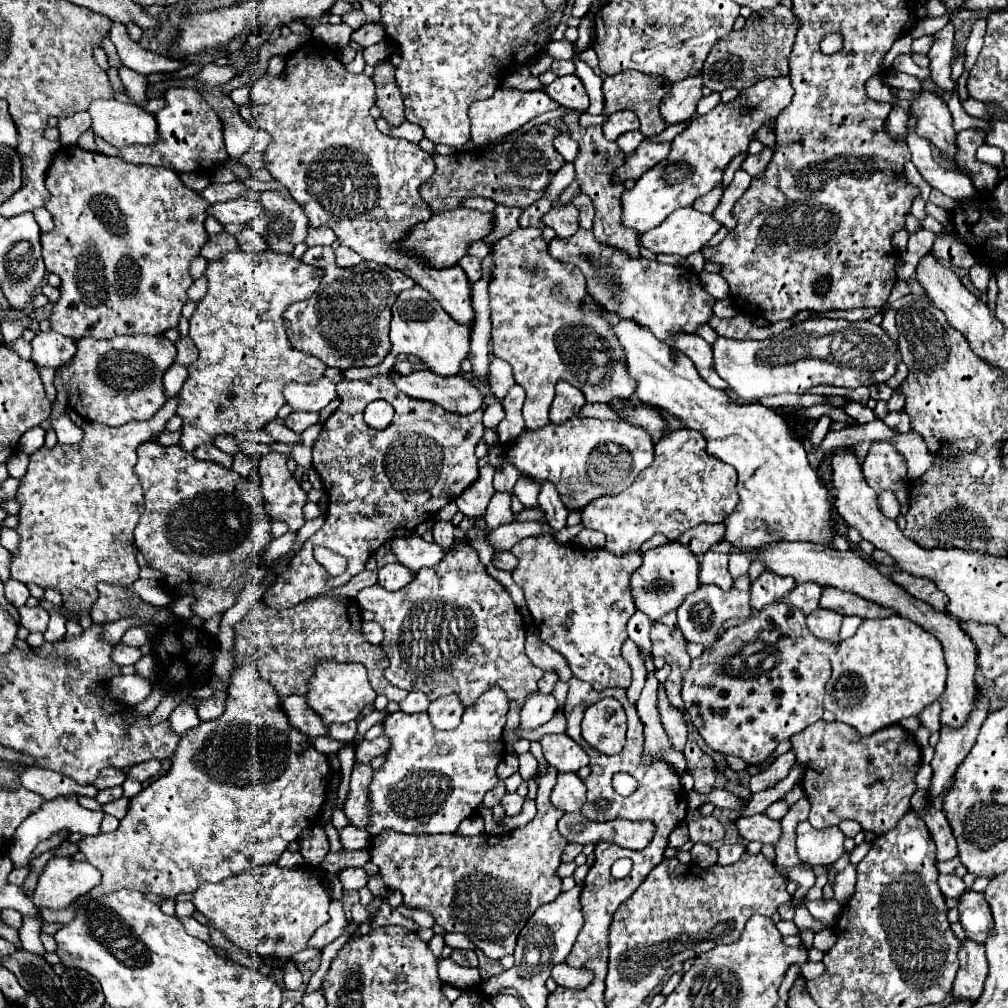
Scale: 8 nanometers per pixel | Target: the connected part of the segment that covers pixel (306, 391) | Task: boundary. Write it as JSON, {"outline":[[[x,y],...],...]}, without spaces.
{"outline":[[[326,377],[316,383],[288,383],[284,399],[294,411],[320,411],[336,399],[336,385]]]}

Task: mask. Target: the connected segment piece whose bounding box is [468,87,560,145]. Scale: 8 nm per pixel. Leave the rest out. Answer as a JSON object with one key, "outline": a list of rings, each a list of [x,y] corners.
{"outline":[[[498,87],[490,99],[472,103],[472,107],[468,111],[470,123],[472,123],[472,141],[474,141],[474,145],[484,145],[484,143],[488,143],[492,139],[506,137],[510,133],[520,131],[534,117],[538,117],[542,113],[548,113],[548,111],[556,111],[558,107],[560,105],[554,99],[550,99],[550,95],[544,89],[520,91],[520,89]]]}

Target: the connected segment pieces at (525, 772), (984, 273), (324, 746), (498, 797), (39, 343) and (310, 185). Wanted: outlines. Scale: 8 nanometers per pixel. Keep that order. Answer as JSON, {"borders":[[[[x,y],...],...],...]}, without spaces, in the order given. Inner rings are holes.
{"borders":[[[[530,751],[518,755],[518,759],[520,759],[520,775],[522,775],[524,781],[528,781],[536,773],[538,763],[536,763],[536,759],[534,759],[534,755]]],[[[974,265],[974,267],[970,269],[970,279],[972,279],[972,283],[974,283],[974,287],[978,289],[980,295],[988,291],[988,281],[990,281],[990,277],[992,277],[992,273],[990,273],[990,269],[988,269],[986,265]]],[[[310,737],[310,743],[318,747],[318,751],[324,751],[324,753],[336,753],[344,745],[342,741],[334,741],[330,737]]],[[[500,781],[500,785],[496,785],[492,791],[488,791],[488,795],[484,795],[482,805],[484,805],[486,809],[492,809],[492,807],[496,807],[496,805],[502,801],[504,795],[506,795],[506,787],[504,787],[504,783]]],[[[56,331],[38,333],[32,341],[32,361],[44,367],[62,367],[76,353],[76,341]]],[[[310,41],[296,49],[292,55],[288,55],[282,75],[278,77],[262,75],[260,79],[256,79],[252,83],[250,99],[256,103],[252,109],[256,127],[272,135],[272,143],[264,153],[264,159],[268,161],[268,171],[276,181],[286,185],[294,201],[300,203],[300,207],[308,215],[310,225],[314,227],[324,225],[334,229],[340,243],[356,251],[366,261],[382,263],[392,269],[400,267],[402,271],[408,267],[418,267],[422,273],[419,271],[417,273],[417,269],[403,273],[416,285],[426,289],[432,297],[436,297],[442,309],[456,323],[472,325],[476,311],[472,307],[468,277],[460,267],[436,269],[428,267],[422,259],[412,259],[394,251],[394,241],[402,239],[414,223],[428,221],[432,217],[432,211],[428,203],[420,199],[418,189],[422,183],[426,183],[426,179],[434,175],[436,165],[432,155],[422,151],[418,143],[396,139],[376,129],[374,117],[370,117],[370,107],[376,101],[374,81],[364,73],[360,75],[348,73],[346,67],[338,61],[338,51],[328,51],[328,47],[324,47],[322,43]]]]}

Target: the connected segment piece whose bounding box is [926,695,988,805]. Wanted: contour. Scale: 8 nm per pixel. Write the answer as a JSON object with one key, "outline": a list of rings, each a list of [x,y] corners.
{"outline":[[[978,695],[976,709],[970,713],[962,729],[948,729],[948,727],[940,729],[940,741],[936,745],[936,755],[930,763],[934,773],[932,773],[932,783],[926,791],[928,805],[932,805],[932,801],[944,791],[944,787],[952,783],[960,763],[964,761],[964,757],[970,753],[970,749],[976,743],[980,725],[986,719],[986,711],[988,711],[988,699]]]}

